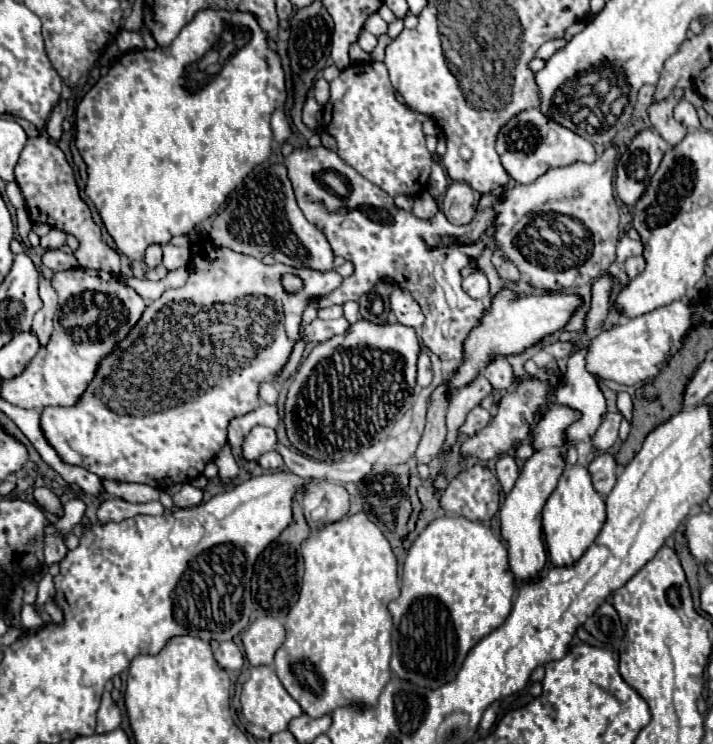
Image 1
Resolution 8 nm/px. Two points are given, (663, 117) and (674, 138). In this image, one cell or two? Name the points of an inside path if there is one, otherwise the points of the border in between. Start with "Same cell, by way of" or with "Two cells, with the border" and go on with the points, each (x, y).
Same cell, by way of (665, 129)

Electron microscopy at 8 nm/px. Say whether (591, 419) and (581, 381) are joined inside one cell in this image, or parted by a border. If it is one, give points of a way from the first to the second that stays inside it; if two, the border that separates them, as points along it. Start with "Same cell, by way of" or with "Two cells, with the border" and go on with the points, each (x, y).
Same cell, by way of (588, 400)

